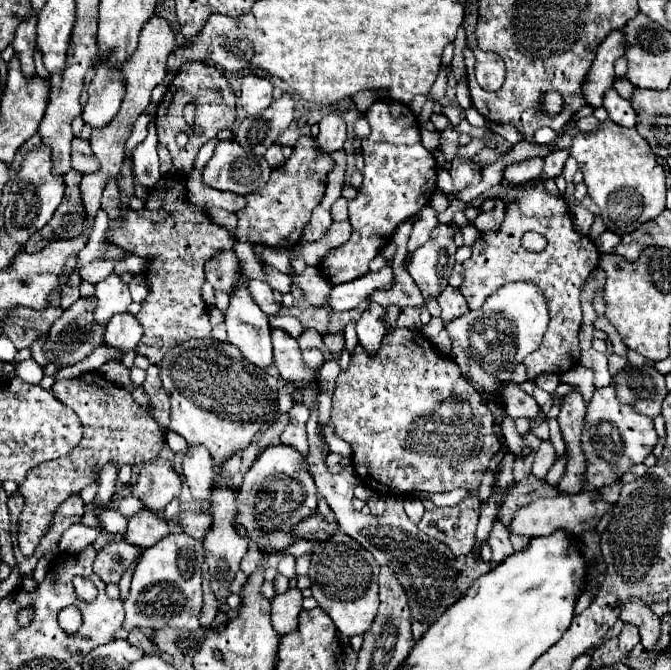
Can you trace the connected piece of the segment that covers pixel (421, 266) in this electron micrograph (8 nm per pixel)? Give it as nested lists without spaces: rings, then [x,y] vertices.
[[[437,224],[431,238],[411,254],[407,272],[417,282],[425,300],[437,296],[449,280],[455,264],[455,242],[449,224]]]

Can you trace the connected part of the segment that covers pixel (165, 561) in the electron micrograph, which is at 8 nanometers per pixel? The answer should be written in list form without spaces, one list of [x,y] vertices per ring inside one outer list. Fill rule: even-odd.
[[[169,534],[159,540],[155,546],[147,548],[131,580],[129,596],[125,604],[125,622],[127,630],[141,628],[161,630],[161,628],[181,628],[181,630],[199,630],[199,612],[203,604],[201,596],[201,562],[203,562],[203,542],[191,538],[189,534]]]

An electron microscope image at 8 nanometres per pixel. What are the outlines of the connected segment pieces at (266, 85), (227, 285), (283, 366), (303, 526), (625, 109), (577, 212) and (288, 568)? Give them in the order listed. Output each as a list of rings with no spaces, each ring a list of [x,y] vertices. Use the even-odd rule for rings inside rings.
[[[253,74],[243,76],[241,104],[243,104],[243,110],[247,112],[247,116],[261,114],[273,102],[271,92],[273,92],[273,86],[267,78],[259,78]]]
[[[223,250],[213,256],[205,266],[207,282],[225,294],[233,294],[237,290],[237,282],[241,280],[241,264],[233,250]]]
[[[271,328],[271,338],[273,338],[273,354],[275,354],[275,366],[279,370],[279,376],[283,380],[293,382],[297,390],[309,384],[315,378],[315,374],[305,372],[297,340],[281,328]]]
[[[315,514],[307,520],[303,520],[295,530],[293,536],[295,538],[315,538],[315,540],[327,540],[329,536],[333,536],[337,532],[337,524],[329,522],[327,518],[323,518],[321,514]]]
[[[615,88],[607,90],[605,96],[603,96],[603,106],[607,108],[609,112],[609,118],[619,124],[619,126],[625,126],[625,128],[635,128],[637,126],[637,114],[635,110],[631,108],[631,102],[621,98],[617,94]]]
[[[575,206],[573,208],[573,224],[577,230],[589,230],[589,226],[595,222],[595,214],[591,214],[589,210],[581,208],[581,206]]]
[[[283,556],[281,562],[279,562],[279,572],[283,576],[287,576],[289,580],[295,578],[297,576],[297,572],[295,572],[295,558],[293,556]]]

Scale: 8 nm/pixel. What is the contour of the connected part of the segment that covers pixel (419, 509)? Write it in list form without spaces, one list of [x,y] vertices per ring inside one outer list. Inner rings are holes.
[[[407,498],[403,504],[405,504],[405,514],[409,516],[409,520],[417,524],[423,518],[423,512],[425,512],[423,504],[417,498]]]

